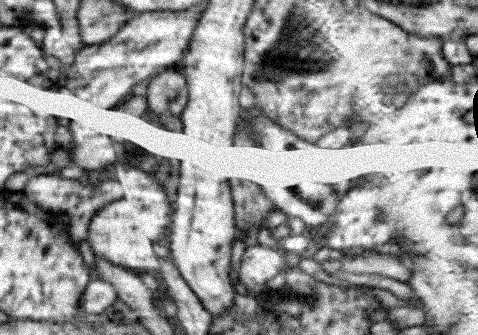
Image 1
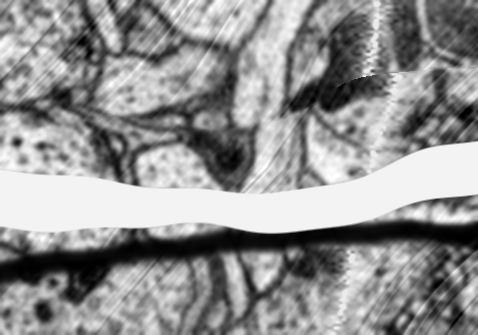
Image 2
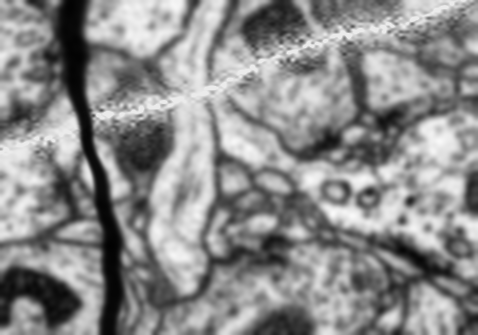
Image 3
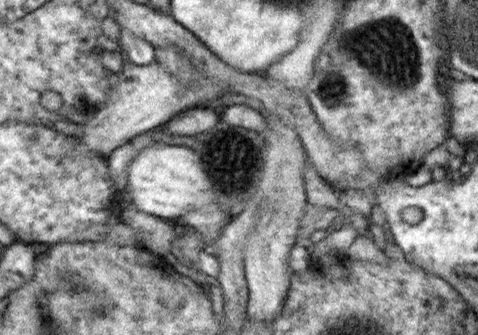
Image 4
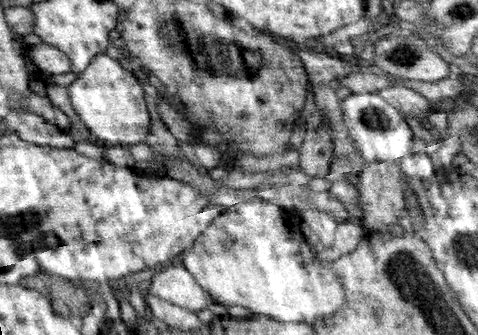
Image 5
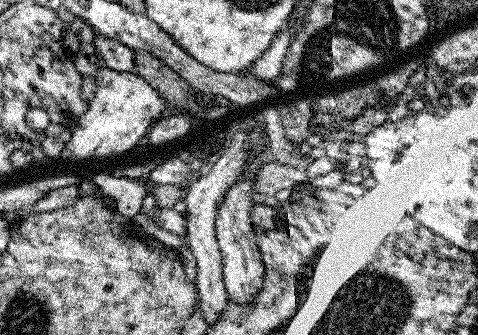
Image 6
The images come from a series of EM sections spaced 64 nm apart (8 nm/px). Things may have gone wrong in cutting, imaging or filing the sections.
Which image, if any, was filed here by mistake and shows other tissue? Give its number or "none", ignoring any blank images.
5

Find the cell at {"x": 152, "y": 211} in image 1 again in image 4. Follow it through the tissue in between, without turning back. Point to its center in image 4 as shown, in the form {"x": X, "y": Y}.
{"x": 166, "y": 181}

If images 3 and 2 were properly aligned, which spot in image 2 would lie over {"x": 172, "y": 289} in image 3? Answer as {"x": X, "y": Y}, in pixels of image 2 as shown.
{"x": 244, "y": 285}

